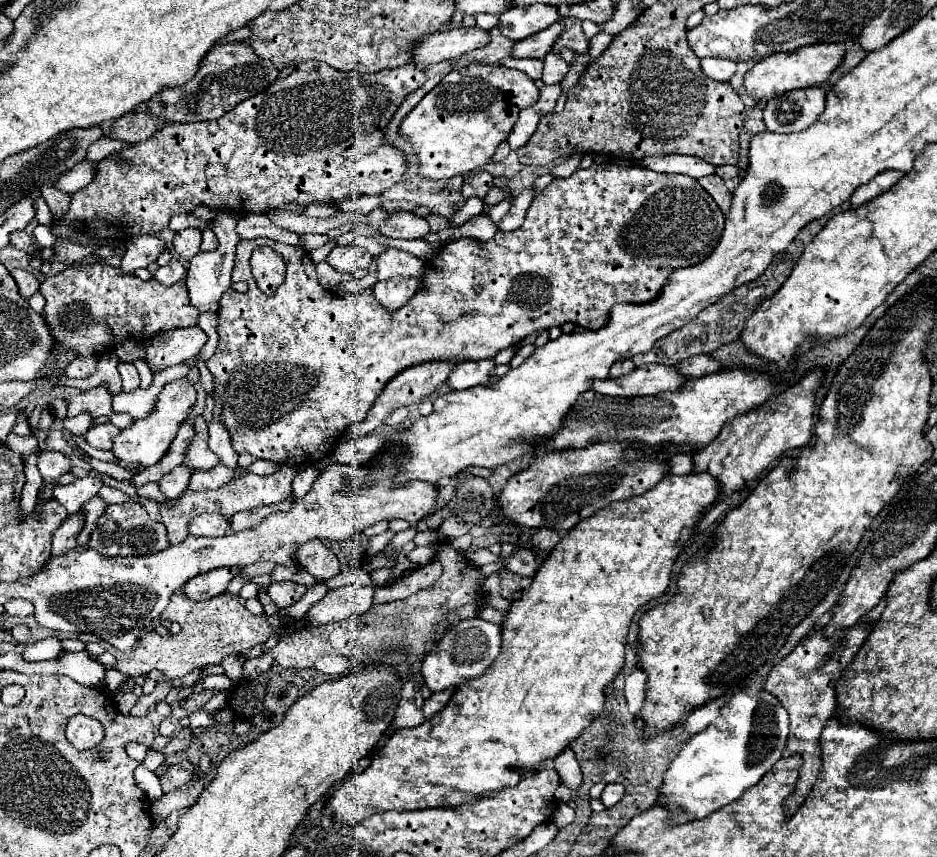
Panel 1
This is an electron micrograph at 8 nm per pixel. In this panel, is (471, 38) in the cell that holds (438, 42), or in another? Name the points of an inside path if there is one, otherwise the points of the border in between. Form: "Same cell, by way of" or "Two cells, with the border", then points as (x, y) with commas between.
Same cell, by way of (438, 41)

